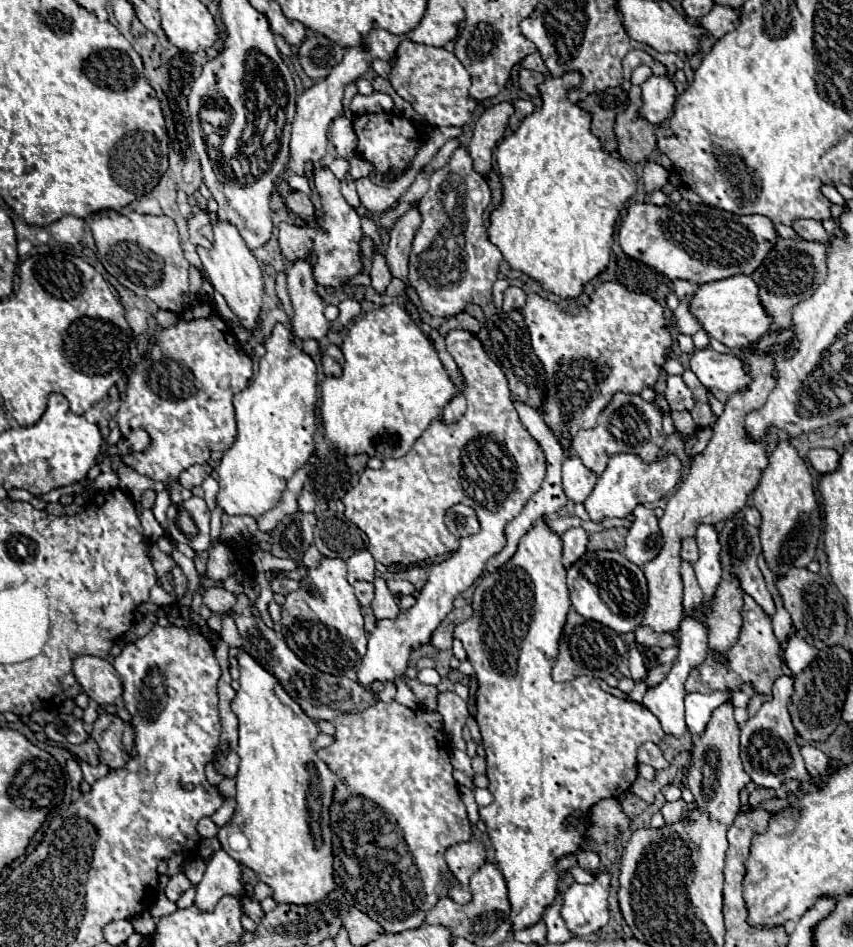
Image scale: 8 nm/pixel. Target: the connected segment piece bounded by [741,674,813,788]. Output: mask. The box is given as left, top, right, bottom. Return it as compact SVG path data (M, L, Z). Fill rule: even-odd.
M779 676L773 682L773 700L763 702L759 712L747 720L741 732L741 762L749 778L763 788L779 788L783 780L799 780L799 782L813 782L813 776L807 772L805 762L799 754L799 746L795 742L795 728L791 724L787 704L793 694L795 676Z

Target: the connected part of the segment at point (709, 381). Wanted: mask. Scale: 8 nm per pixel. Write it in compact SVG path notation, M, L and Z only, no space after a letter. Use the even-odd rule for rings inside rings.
M711 348L695 350L691 356L691 370L701 380L701 384L713 392L735 394L751 382L745 362L741 362L735 354L719 354Z

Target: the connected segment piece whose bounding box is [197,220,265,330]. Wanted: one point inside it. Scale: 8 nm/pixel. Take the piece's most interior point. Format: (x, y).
(235, 274)

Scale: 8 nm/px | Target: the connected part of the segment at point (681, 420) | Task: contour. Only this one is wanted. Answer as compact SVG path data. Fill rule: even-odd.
M672 411L672 420L675 428L677 428L683 436L691 436L691 434L695 432L695 428L697 428L697 424L695 424L688 411Z

